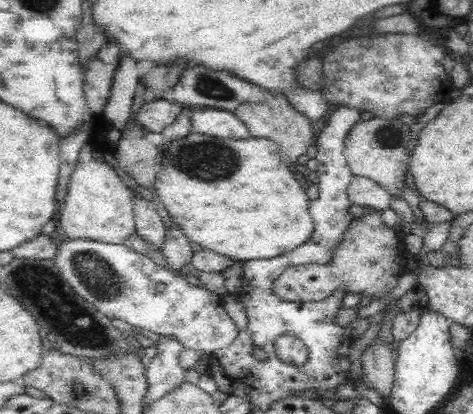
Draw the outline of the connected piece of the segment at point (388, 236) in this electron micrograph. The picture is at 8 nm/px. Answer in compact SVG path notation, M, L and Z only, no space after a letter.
M368 208L368 214L355 219L348 234L339 245L331 264L305 264L286 268L271 286L271 295L277 297L281 304L301 304L319 302L321 298L333 294L339 287L348 293L356 293L380 299L383 294L391 292L405 269L398 266L398 256L407 254L403 239L399 239L394 229L383 228L379 210Z

